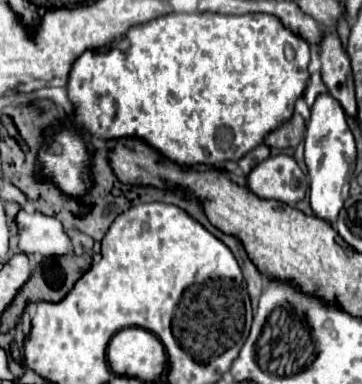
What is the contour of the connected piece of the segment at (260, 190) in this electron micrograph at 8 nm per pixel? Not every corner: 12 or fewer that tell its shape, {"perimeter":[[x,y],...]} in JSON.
{"perimeter":[[288,154],[258,162],[246,184],[258,198],[290,206],[306,176]]}

